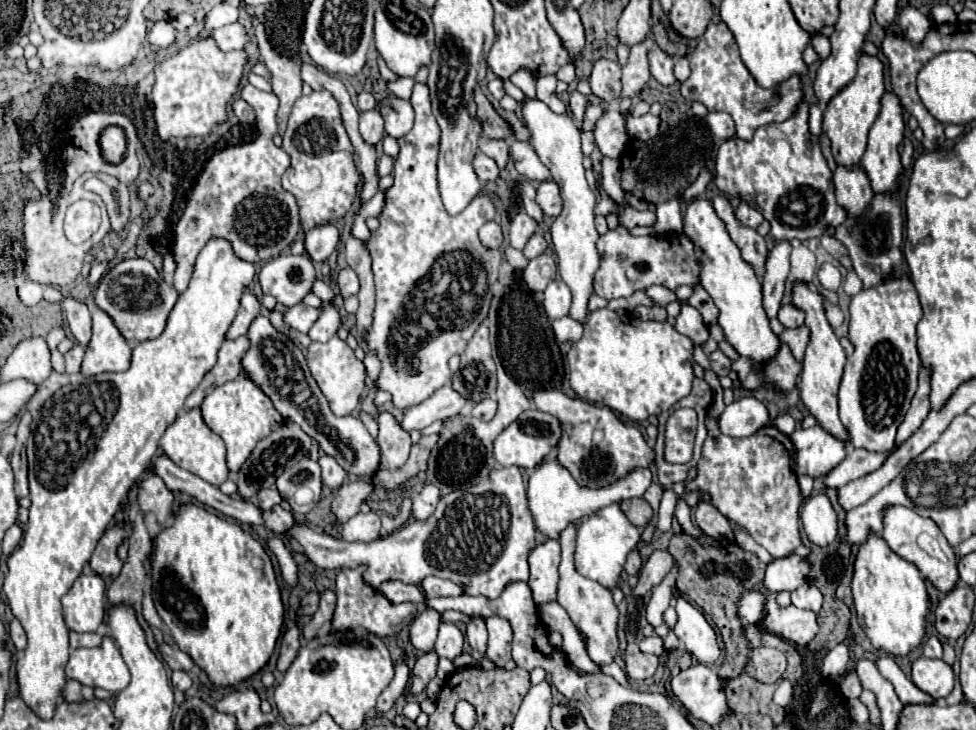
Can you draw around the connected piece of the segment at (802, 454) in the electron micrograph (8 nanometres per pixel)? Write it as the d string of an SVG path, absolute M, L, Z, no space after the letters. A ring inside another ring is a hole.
M818 424L808 430L794 430L790 438L796 448L796 472L810 478L826 476L846 456L846 444Z

